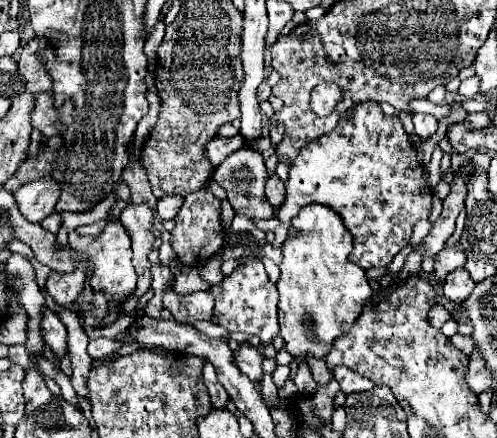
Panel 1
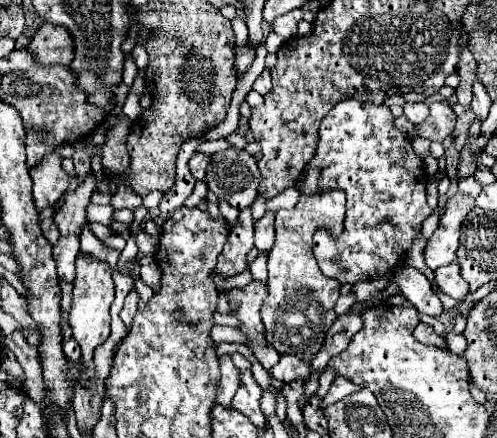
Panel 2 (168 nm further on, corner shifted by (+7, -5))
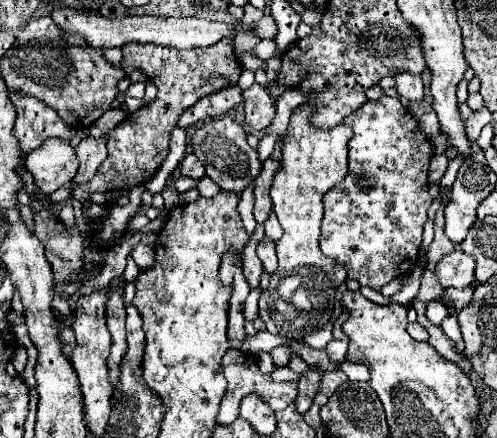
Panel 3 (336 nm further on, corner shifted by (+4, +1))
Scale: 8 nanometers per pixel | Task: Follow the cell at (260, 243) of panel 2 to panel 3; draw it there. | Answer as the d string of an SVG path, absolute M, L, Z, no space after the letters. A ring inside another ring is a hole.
M262 238L260 242L258 242L258 258L262 260L262 264L264 264L264 270L268 272L268 274L272 274L276 268L278 268L278 260L276 260L276 250L274 250L274 240L270 240L270 238Z

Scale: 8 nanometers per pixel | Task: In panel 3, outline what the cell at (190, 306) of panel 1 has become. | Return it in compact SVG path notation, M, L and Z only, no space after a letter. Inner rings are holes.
M136 244L134 250L130 252L130 256L134 258L134 262L140 266L140 270L148 270L154 264L154 250L146 244Z

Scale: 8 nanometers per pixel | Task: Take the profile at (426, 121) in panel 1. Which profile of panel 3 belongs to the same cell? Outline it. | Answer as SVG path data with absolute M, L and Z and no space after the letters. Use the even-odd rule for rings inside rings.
M394 76L396 80L396 90L400 92L400 96L412 100L412 102L422 102L424 100L424 84L420 76Z

